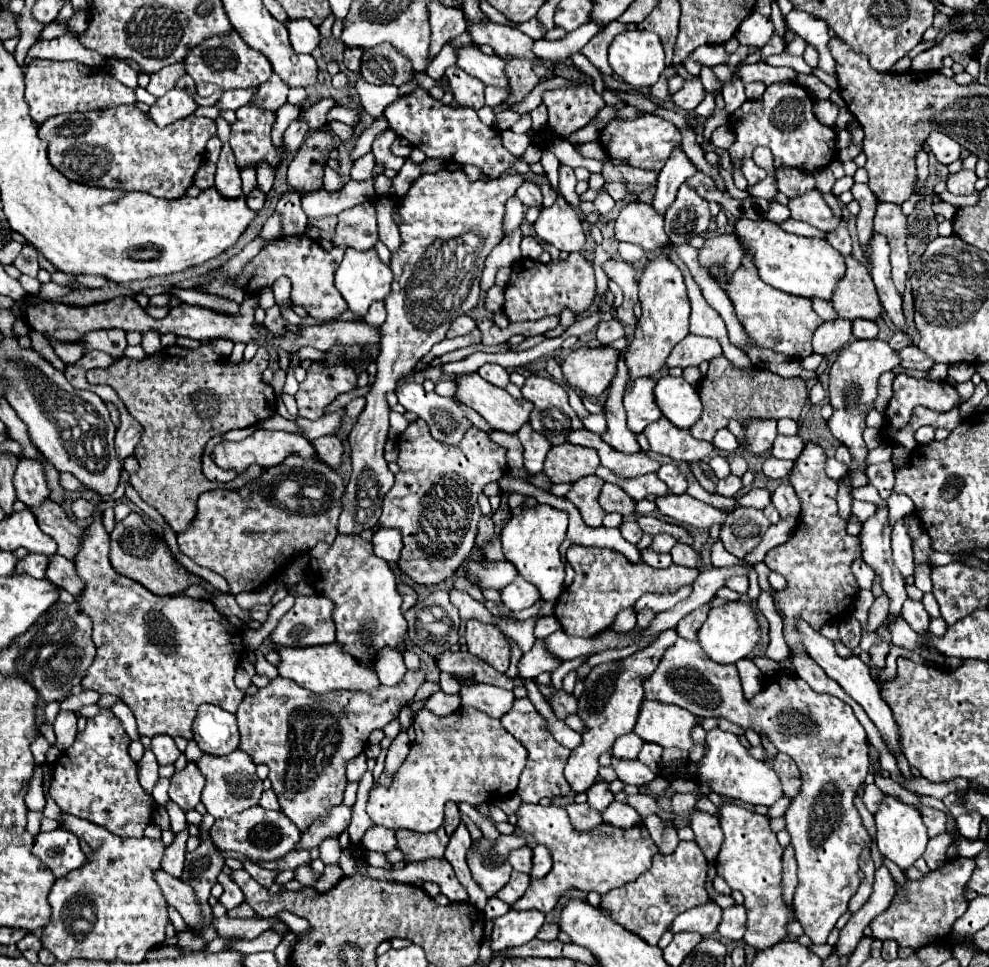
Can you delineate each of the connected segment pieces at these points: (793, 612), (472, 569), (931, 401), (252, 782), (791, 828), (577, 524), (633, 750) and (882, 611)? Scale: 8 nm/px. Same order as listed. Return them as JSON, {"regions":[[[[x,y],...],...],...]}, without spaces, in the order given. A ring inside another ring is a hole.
{"regions":[[[[806,443],[804,451],[794,461],[794,467],[788,477],[802,503],[802,511],[798,519],[800,525],[796,527],[796,531],[786,543],[770,549],[764,561],[772,571],[780,573],[788,583],[784,591],[776,591],[776,605],[784,619],[784,639],[792,649],[792,653],[806,651],[798,635],[800,619],[806,621],[814,631],[820,631],[832,619],[846,619],[850,615],[854,597],[860,591],[858,581],[850,569],[852,563],[862,557],[860,539],[850,537],[846,533],[844,519],[838,515],[838,505],[836,505],[838,481],[826,475],[824,465],[826,465],[824,449],[814,443]]],[[[470,559],[468,561],[468,571],[466,571],[466,577],[476,583],[478,579],[478,587],[484,589],[484,587],[494,587],[494,589],[502,589],[502,585],[510,583],[514,577],[518,575],[516,567],[508,561],[500,561],[500,563],[486,563],[484,567],[484,561],[482,559]]],[[[906,373],[896,375],[892,389],[894,389],[894,395],[886,409],[886,423],[880,431],[884,441],[888,443],[890,443],[888,433],[906,427],[916,405],[944,413],[944,411],[952,411],[960,401],[958,391],[950,383],[914,379],[914,377],[908,377]]],[[[236,749],[234,753],[224,755],[224,757],[202,755],[196,765],[206,777],[206,787],[202,791],[202,803],[206,805],[206,811],[214,819],[228,819],[234,813],[242,813],[244,809],[258,805],[264,789],[262,789],[262,779],[258,779],[256,775],[256,765],[248,753]]],[[[681,637],[664,651],[658,669],[642,681],[642,687],[644,697],[650,701],[678,705],[682,709],[688,709],[696,717],[724,717],[740,725],[742,729],[752,727],[756,733],[768,735],[779,752],[788,753],[794,759],[802,773],[802,791],[792,799],[792,805],[784,815],[786,829],[792,835],[792,845],[796,849],[798,859],[798,887],[794,893],[794,913],[796,919],[802,923],[804,933],[814,943],[826,943],[830,931],[834,929],[840,915],[846,913],[848,901],[860,885],[858,879],[860,851],[864,847],[870,847],[872,843],[854,807],[858,787],[864,783],[868,775],[868,747],[866,731],[858,723],[852,707],[840,701],[838,697],[820,695],[812,691],[808,683],[804,683],[800,677],[786,675],[770,679],[770,683],[766,683],[752,701],[746,701],[736,665],[720,665],[710,661],[710,657],[704,653],[698,641],[686,641]]],[[[574,509],[568,517],[572,521],[572,527],[568,527],[568,539],[572,539],[572,543],[586,545],[586,547],[608,547],[608,549],[614,549],[614,551],[620,551],[622,555],[626,555],[626,559],[632,563],[642,561],[640,551],[632,543],[626,543],[624,537],[618,533],[618,529],[586,527],[578,509]]],[[[628,733],[614,743],[612,757],[616,757],[616,759],[636,759],[642,745],[644,745],[644,741],[636,733]]],[[[880,595],[880,597],[874,601],[874,605],[870,607],[870,611],[868,611],[868,621],[866,621],[866,627],[862,629],[862,633],[864,633],[864,631],[876,631],[878,625],[880,625],[884,619],[886,619],[886,595]]]]}

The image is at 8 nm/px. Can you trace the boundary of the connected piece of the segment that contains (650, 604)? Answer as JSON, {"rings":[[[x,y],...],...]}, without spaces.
{"rings":[[[692,585],[688,587],[682,587],[678,589],[678,593],[666,593],[666,595],[656,595],[656,593],[648,593],[648,595],[642,595],[636,605],[634,605],[634,611],[642,611],[642,609],[652,609],[652,611],[668,611],[672,609],[678,601],[690,597],[692,593]]]}

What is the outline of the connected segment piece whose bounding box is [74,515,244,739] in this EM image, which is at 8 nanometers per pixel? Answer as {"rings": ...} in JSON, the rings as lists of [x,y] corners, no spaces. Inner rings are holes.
{"rings":[[[98,515],[86,529],[82,549],[74,561],[78,575],[86,583],[86,589],[80,593],[80,597],[76,597],[76,601],[82,605],[84,613],[92,617],[92,639],[98,649],[94,663],[82,679],[82,687],[120,697],[132,709],[138,723],[138,733],[146,737],[168,735],[190,739],[190,721],[194,721],[196,709],[202,703],[212,703],[228,713],[236,713],[244,699],[244,693],[234,685],[234,675],[244,653],[242,631],[234,627],[224,615],[220,615],[210,601],[192,599],[186,595],[160,597],[150,593],[140,583],[126,579],[112,569],[108,551],[110,535],[104,531],[102,517]]]}

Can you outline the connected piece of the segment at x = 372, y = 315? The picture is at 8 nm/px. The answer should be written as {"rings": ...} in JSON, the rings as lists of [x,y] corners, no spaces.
{"rings":[[[374,301],[364,317],[366,323],[372,323],[372,325],[382,325],[386,321],[386,309],[384,309],[384,303],[382,301]]]}

